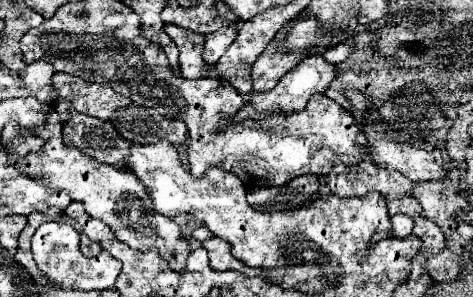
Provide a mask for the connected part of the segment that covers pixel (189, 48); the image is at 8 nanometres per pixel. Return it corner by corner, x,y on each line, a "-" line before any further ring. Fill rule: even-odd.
166,24
164,30
180,50
180,68
184,68
184,72
186,68
206,68
206,62
202,60
204,36
200,32
192,32
176,24

